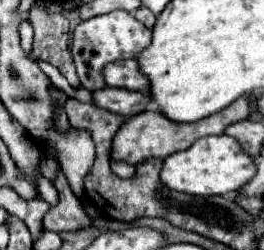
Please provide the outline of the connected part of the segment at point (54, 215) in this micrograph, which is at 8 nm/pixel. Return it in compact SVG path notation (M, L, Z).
M61 169L57 173L57 177L53 179L53 185L59 191L59 203L45 213L43 227L47 231L55 231L55 233L77 231L81 227L89 227L91 219L87 217L79 197L73 195L69 181L65 181L65 175Z

